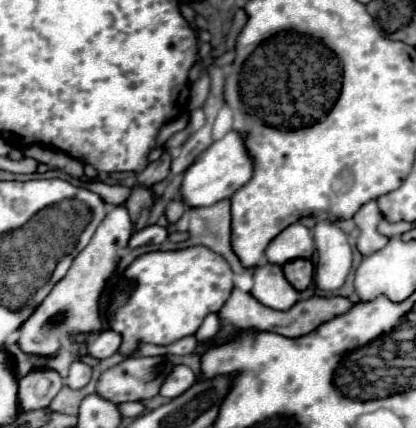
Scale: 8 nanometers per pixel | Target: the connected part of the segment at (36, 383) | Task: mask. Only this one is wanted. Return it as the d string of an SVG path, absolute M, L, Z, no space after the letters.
M33 371L31 375L19 379L19 409L21 411L35 411L35 409L45 409L53 397L59 393L63 387L63 381L59 373L55 371Z

